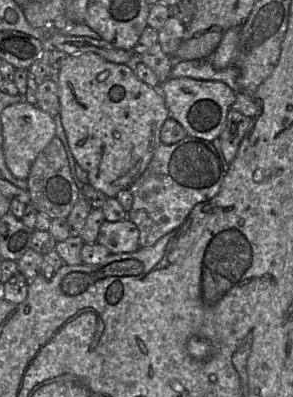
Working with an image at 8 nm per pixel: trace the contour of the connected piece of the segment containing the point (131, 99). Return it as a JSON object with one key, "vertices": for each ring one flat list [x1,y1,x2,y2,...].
{"vertices":[[94,54,66,56,54,82,58,102,57,118,76,163,88,174,88,184,109,198,115,197,121,190,130,190,162,143,160,132,170,113,161,91,140,82,131,64,108,63]]}

